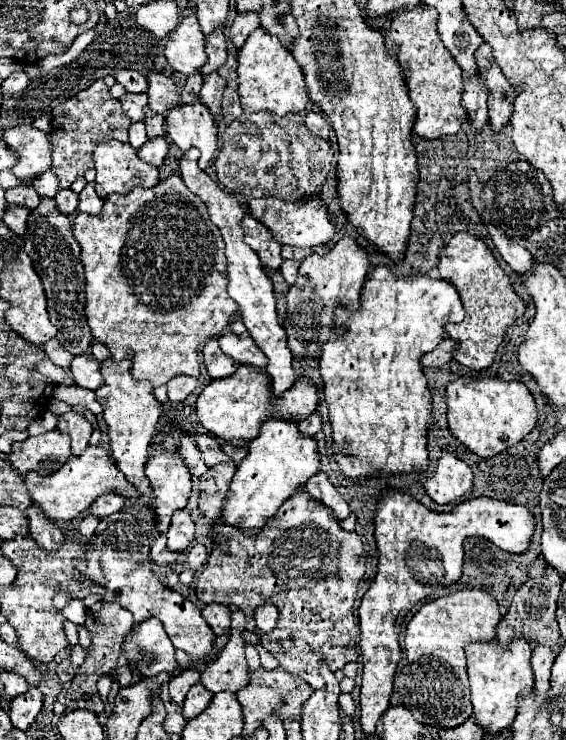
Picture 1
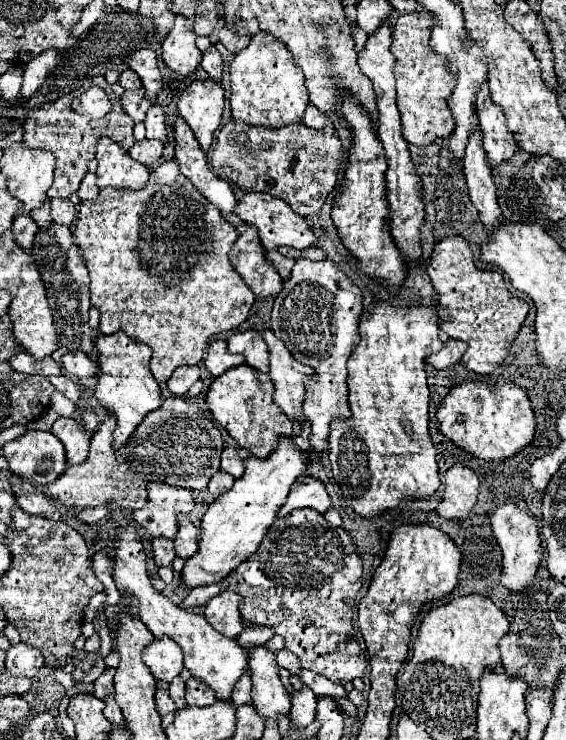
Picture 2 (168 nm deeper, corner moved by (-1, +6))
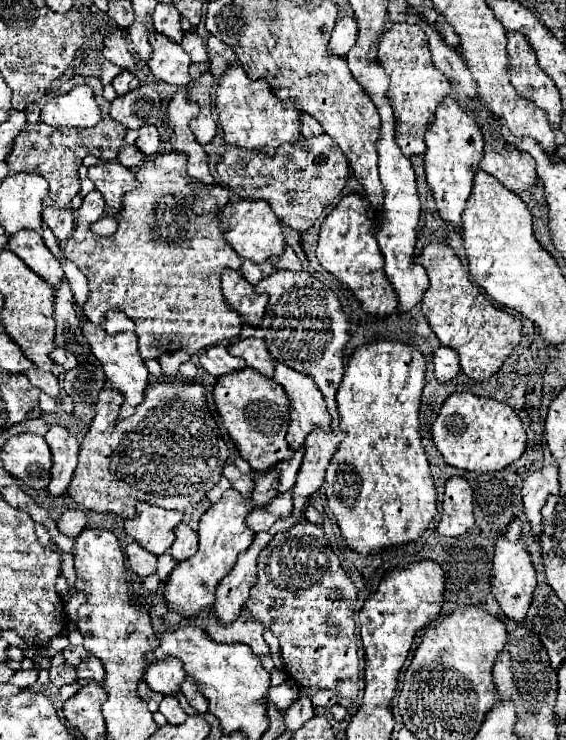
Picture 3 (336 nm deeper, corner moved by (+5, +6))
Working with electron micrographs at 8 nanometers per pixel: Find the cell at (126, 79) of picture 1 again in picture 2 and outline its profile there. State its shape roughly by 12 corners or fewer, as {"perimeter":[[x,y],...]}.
{"perimeter":[[125,70],[119,84],[125,90],[139,90],[141,80],[133,70]]}

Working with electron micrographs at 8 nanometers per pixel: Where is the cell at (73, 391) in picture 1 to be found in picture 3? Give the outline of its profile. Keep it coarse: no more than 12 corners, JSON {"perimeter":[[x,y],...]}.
{"perimeter":[[41,370],[25,372],[33,386],[51,398],[61,394],[59,378]]}

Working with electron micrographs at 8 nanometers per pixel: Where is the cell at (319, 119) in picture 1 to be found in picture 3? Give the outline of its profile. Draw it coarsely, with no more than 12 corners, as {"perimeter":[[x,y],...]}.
{"perimeter":[[311,114],[301,116],[301,136],[317,136],[323,132]]}

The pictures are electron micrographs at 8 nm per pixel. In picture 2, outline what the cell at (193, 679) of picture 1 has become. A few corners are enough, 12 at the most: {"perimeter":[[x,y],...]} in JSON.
{"perimeter":[[181,676],[171,682],[169,696],[177,710],[185,708],[185,682]]}

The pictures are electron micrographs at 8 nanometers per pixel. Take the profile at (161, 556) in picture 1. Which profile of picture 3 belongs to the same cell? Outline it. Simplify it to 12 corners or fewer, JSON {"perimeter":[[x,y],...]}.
{"perimeter":[[133,542],[125,548],[131,570],[149,576],[155,572],[157,556]]}

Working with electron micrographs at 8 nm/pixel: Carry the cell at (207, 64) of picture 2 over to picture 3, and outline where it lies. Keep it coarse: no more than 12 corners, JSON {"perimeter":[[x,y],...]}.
{"perimeter":[[197,32],[185,34],[181,42],[191,62],[207,62],[205,42]]}

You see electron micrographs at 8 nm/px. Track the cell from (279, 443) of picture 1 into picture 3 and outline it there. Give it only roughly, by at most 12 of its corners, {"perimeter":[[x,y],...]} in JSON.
{"perimeter":[[251,470],[251,496],[225,492],[201,516],[197,554],[165,580],[169,608],[195,616],[255,532],[245,518],[279,494]]}

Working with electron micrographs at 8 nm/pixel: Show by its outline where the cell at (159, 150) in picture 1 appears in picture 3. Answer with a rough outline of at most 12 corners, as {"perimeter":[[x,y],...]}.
{"perimeter":[[137,146],[121,148],[117,160],[127,168],[139,166],[145,156]]}

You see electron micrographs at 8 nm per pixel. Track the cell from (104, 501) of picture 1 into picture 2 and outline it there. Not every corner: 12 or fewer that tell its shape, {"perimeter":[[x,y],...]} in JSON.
{"perimeter":[[109,506],[85,508],[79,520],[85,524],[99,522],[109,512]]}

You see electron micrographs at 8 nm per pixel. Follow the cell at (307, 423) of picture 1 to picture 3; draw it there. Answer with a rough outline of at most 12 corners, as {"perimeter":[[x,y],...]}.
{"perimeter":[[303,448],[277,464],[279,492],[291,490],[303,460]]}

